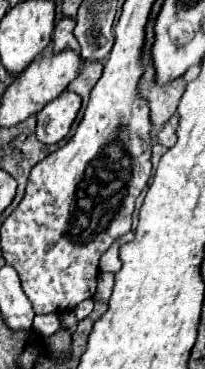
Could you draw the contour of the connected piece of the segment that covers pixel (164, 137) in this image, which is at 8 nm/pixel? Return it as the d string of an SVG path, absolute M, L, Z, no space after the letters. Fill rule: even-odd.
M172 116L172 120L168 120L162 130L158 132L158 142L164 144L166 148L176 144L176 128L178 128L178 116Z

